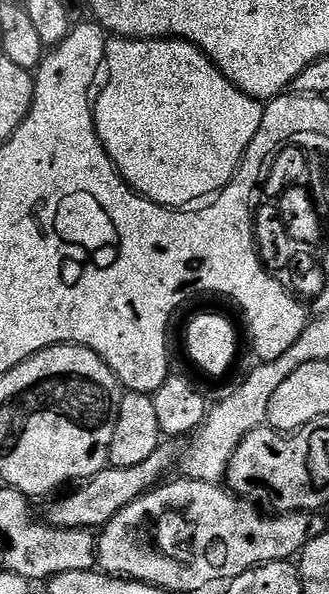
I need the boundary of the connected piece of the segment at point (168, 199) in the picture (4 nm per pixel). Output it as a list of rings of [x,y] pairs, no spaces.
[[[117,35],[111,36],[106,43],[106,64],[104,66],[104,73],[106,77],[101,82],[102,90],[97,90],[96,96],[92,101],[92,108],[94,111],[94,126],[96,127],[96,131],[98,132],[98,137],[102,140],[103,147],[106,148],[106,153],[112,159],[112,163],[117,167],[118,174],[124,178],[127,183],[130,184],[131,189],[134,190],[135,193],[138,193],[142,197],[146,197],[152,203],[156,203],[160,207],[164,207],[165,209],[189,209],[191,207],[197,206],[199,203],[197,201],[202,201],[207,197],[207,199],[213,199],[218,196],[219,191],[221,191],[224,187],[228,187],[230,185],[230,181],[236,175],[236,171],[240,167],[240,163],[244,159],[244,151],[248,151],[248,143],[252,143],[252,138],[256,136],[256,131],[260,131],[260,122],[264,119],[264,105],[263,102],[258,101],[255,97],[250,97],[244,91],[240,91],[240,87],[236,87],[233,85],[231,81],[227,79],[223,73],[218,70],[212,63],[212,59],[208,59],[208,55],[204,55],[204,51],[200,51],[200,47],[196,47],[192,43],[188,43],[187,41],[179,41],[177,37],[152,37],[149,39],[143,39],[141,37],[120,37]]]

